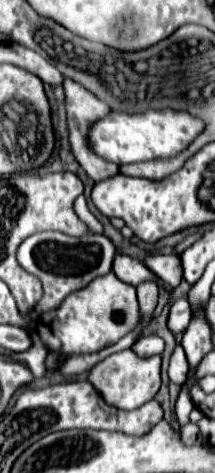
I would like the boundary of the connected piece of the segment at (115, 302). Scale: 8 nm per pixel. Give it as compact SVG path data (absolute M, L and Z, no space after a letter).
M114 273L94 279L88 287L74 291L64 299L64 305L38 319L38 333L50 351L62 355L92 353L108 345L118 343L126 333L134 331L140 323L140 305L136 301L136 289L122 283Z

